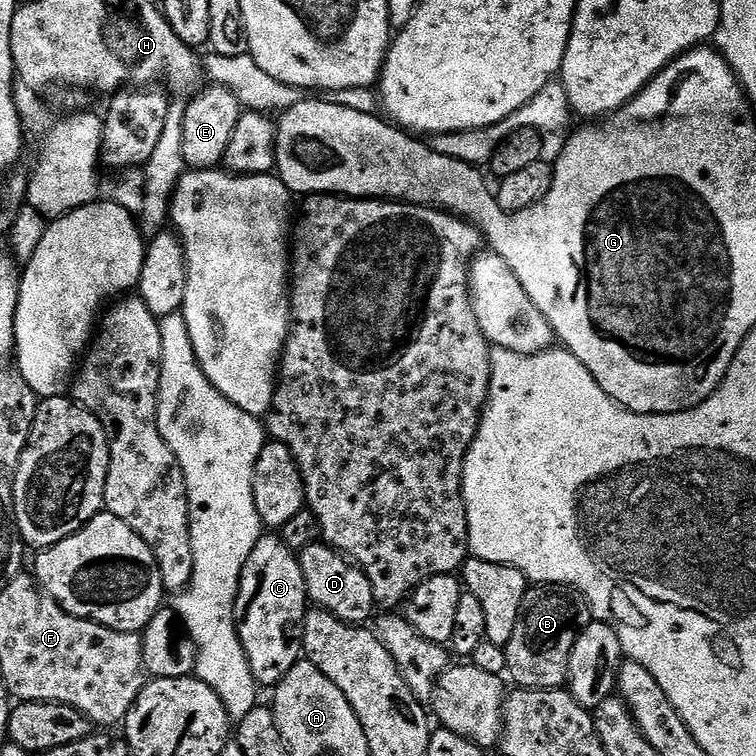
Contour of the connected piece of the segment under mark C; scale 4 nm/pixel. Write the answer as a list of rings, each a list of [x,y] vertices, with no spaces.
[[[279,534],[261,535],[254,550],[250,550],[250,558],[246,558],[244,563],[234,610],[238,638],[242,644],[242,650],[246,652],[246,658],[257,685],[279,684],[280,680],[286,678],[286,674],[290,674],[293,666],[300,661],[304,651],[304,619],[309,610],[310,601],[306,582],[302,578],[299,555],[286,546],[286,542]]]

